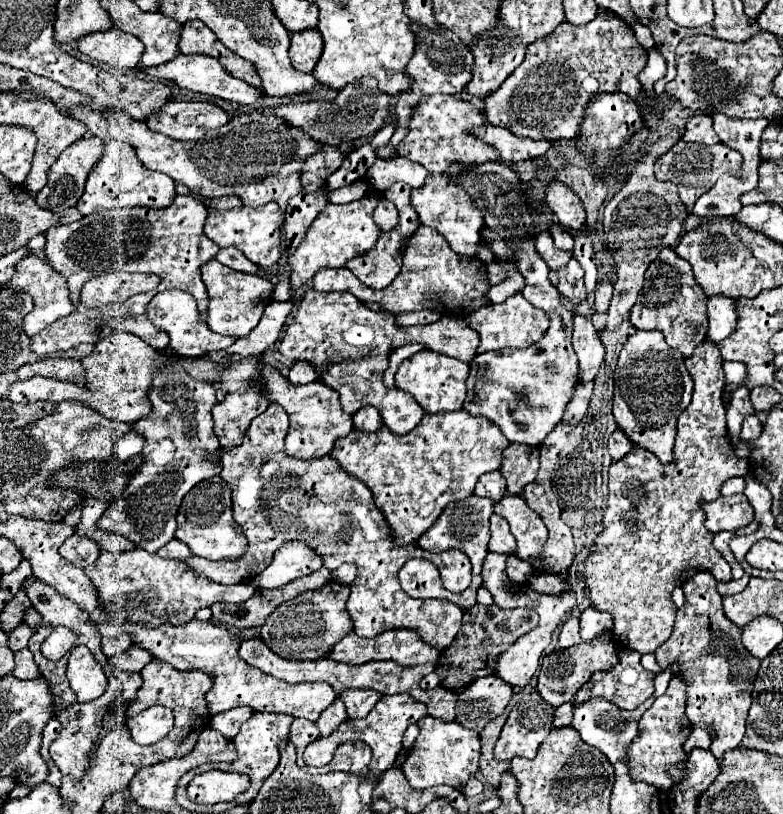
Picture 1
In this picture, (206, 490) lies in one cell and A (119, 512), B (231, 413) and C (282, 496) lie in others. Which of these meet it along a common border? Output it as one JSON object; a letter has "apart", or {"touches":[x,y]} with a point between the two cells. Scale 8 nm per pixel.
{"A":{"touches":[182,500]},"B":"apart","C":{"touches":[235,522]}}

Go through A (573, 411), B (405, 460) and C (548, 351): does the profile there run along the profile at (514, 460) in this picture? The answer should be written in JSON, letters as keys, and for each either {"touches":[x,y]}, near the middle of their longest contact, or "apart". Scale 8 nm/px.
{"A":"apart","B":{"touches":[501,456]},"C":{"touches":[525,444]}}

